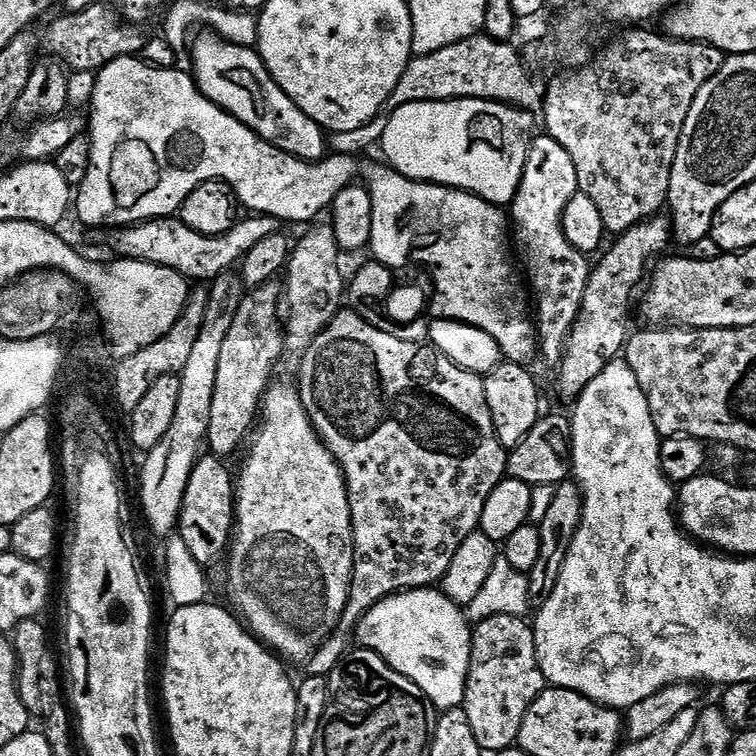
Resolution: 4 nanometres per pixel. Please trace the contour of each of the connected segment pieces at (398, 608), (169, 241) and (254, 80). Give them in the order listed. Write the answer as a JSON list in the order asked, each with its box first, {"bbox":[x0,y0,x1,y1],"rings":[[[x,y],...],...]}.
[{"bbox":[354,586,472,712],"rings":[[[433,586],[412,588],[378,601],[355,625],[354,632],[361,649],[378,654],[398,674],[410,678],[433,709],[448,712],[464,702],[472,629],[465,609]]]},{"bbox":[107,218,234,282],"rings":[[[179,218],[143,220],[141,224],[125,224],[111,229],[107,236],[108,244],[116,251],[117,257],[126,260],[144,260],[147,264],[169,268],[189,282],[195,282],[195,280],[211,282],[222,274],[233,271],[234,268],[232,232],[217,236],[198,234],[198,230],[190,230],[190,226],[186,226]]]},{"bbox":[190,30,326,161],"rings":[[[211,30],[199,33],[200,37],[190,45],[191,71],[194,73],[200,93],[214,102],[223,112],[229,112],[238,122],[254,130],[278,150],[294,158],[315,161],[326,156],[324,139],[326,133],[318,127],[302,109],[274,82],[270,70],[262,62],[256,48],[238,46],[226,42]]]}]

